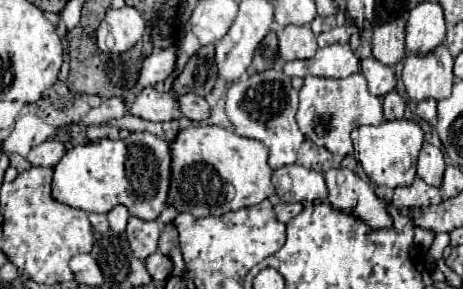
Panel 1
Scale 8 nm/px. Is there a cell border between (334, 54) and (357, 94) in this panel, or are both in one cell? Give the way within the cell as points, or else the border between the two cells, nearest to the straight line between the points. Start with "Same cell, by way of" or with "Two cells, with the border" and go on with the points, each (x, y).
Two cells, with the border (304, 78), (308, 77), (309, 75), (314, 75), (319, 77), (330, 77), (338, 79), (349, 77), (349, 75), (354, 75), (355, 73), (362, 72)

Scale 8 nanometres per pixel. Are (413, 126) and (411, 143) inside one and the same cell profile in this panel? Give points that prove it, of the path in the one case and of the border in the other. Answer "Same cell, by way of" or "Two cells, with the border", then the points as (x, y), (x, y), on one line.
Same cell, by way of (415, 135)

